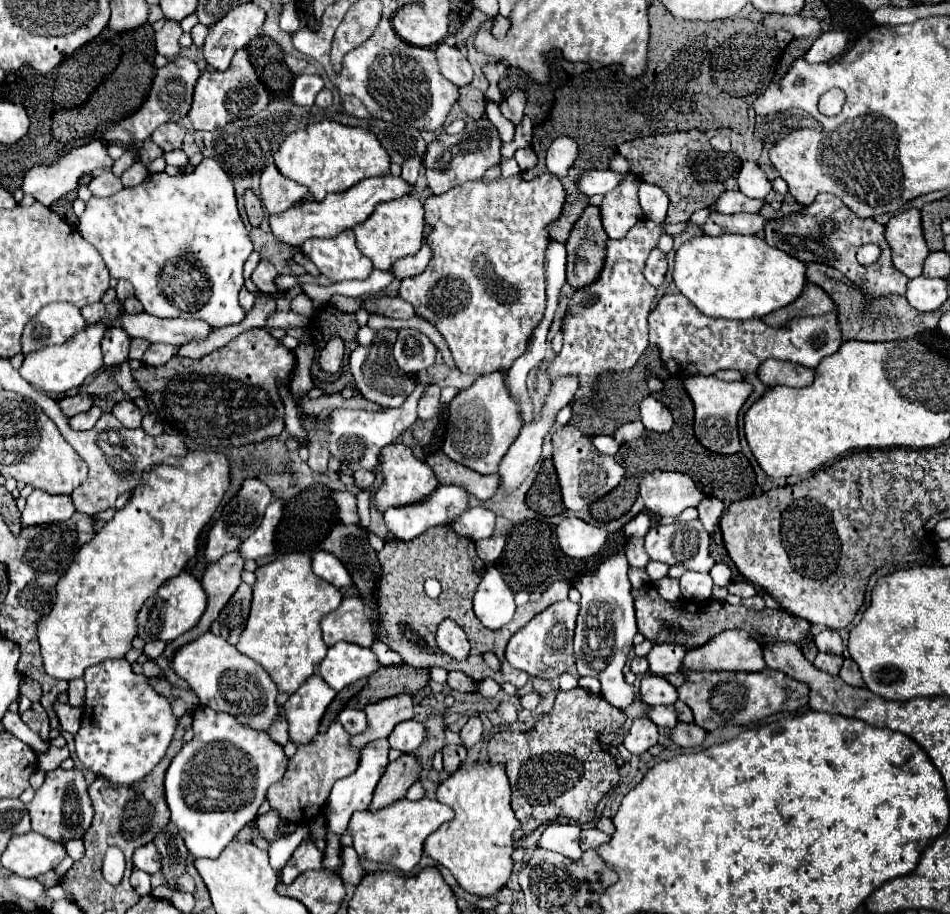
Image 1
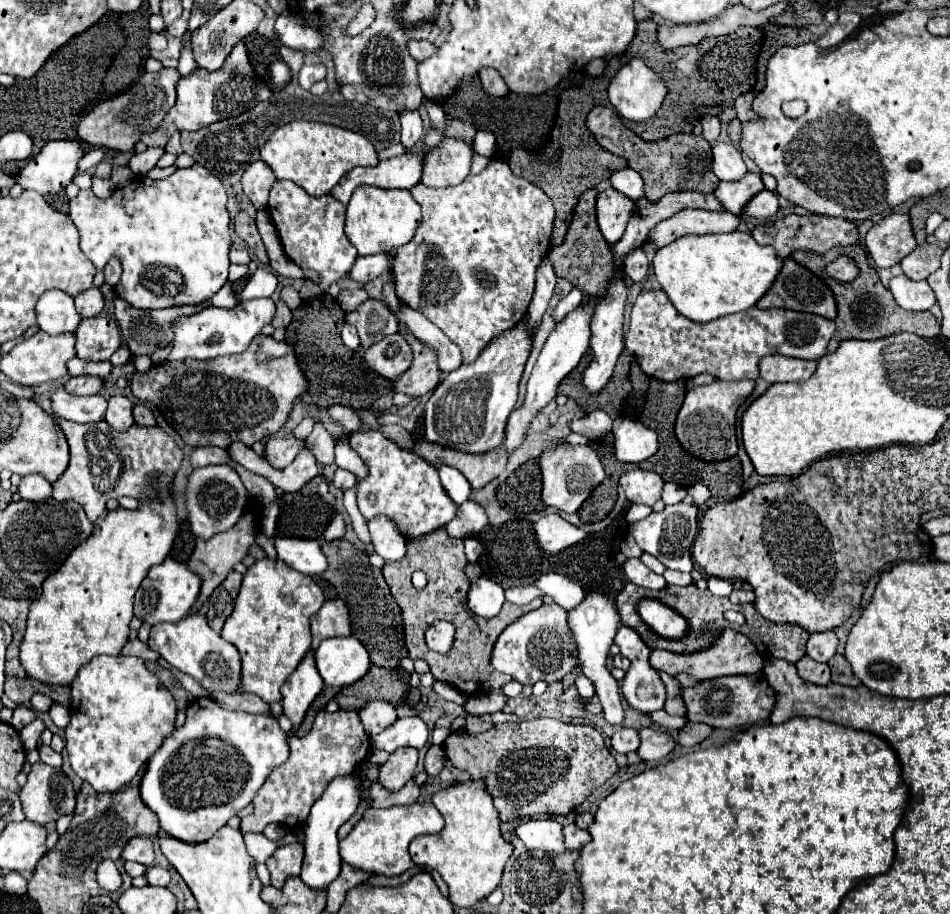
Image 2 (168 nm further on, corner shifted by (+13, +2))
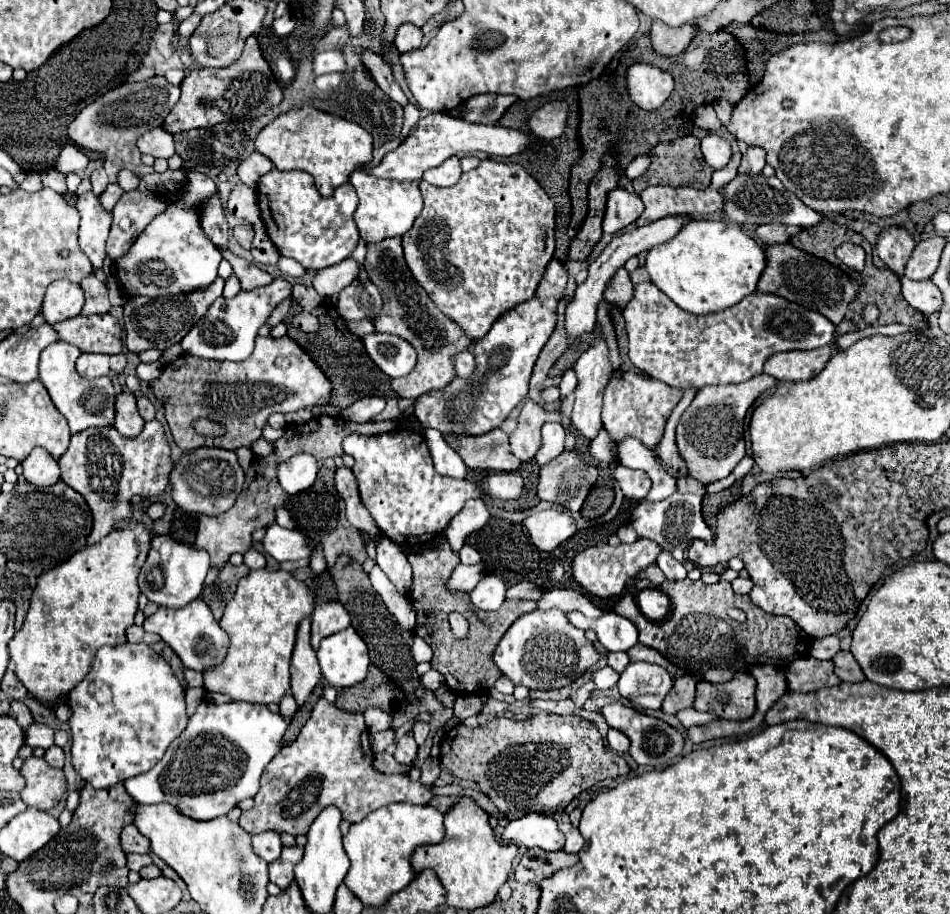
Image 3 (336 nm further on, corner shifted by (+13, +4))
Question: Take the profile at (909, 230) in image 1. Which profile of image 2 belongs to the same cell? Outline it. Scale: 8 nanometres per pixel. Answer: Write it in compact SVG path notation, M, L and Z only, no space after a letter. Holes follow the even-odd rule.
M893 213L883 217L865 235L865 247L877 267L893 267L901 263L901 259L917 247L909 215Z

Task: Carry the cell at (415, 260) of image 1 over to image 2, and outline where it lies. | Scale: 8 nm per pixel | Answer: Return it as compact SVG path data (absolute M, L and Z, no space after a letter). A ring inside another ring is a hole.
M377 253L377 255L367 255L367 257L357 257L357 263L353 265L353 271L349 279L367 283L371 279L377 279L393 269L393 255L389 253Z

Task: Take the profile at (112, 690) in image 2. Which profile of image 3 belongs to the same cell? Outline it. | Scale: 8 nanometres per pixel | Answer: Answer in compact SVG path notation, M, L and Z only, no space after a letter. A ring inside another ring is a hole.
M145 643L101 647L89 675L71 691L71 757L75 771L95 789L107 789L155 767L169 743L187 727L185 691L169 663Z

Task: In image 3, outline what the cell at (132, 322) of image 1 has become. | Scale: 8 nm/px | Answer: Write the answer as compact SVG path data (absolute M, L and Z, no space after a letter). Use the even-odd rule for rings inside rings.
M273 279L265 287L257 287L251 291L239 291L235 297L219 297L207 311L207 315L197 321L197 325L185 335L181 347L185 353L201 357L201 359L217 359L217 361L243 361L253 353L255 337L259 327L267 321L271 311L283 301L291 297L291 283L287 279Z

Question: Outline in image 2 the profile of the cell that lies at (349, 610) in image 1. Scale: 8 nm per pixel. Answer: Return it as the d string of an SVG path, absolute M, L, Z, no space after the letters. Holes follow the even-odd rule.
M341 599L325 601L323 607L311 617L311 635L313 635L313 649L317 649L323 639L351 635L349 611Z

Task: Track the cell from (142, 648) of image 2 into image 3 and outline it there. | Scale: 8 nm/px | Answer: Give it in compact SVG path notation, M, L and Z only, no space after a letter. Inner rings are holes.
M131 625L127 629L127 641L129 643L147 643L147 645L153 645L159 639L161 637L157 637L155 633L145 633L145 629L139 627L139 625Z

